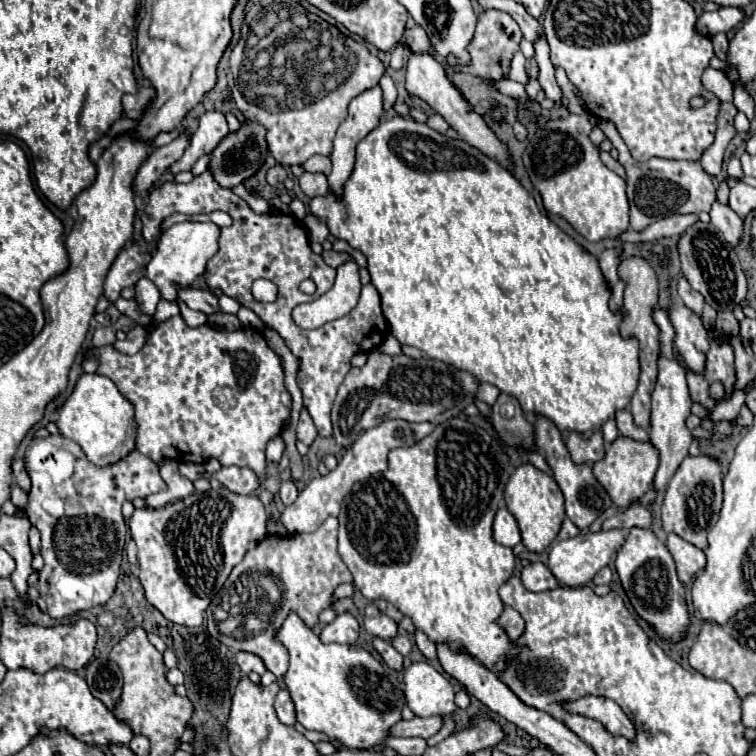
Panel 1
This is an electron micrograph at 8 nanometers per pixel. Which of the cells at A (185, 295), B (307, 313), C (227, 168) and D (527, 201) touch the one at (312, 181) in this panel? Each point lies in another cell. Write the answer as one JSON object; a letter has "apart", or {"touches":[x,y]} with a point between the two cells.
{"A":"apart","B":"apart","C":"apart","D":{"touches":[321,195]}}

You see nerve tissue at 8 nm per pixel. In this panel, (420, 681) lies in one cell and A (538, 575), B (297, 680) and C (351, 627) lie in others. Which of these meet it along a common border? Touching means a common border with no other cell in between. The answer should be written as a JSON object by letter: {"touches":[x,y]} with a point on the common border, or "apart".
{"A":"apart","B":{"touches":[403,691]},"C":"apart"}

